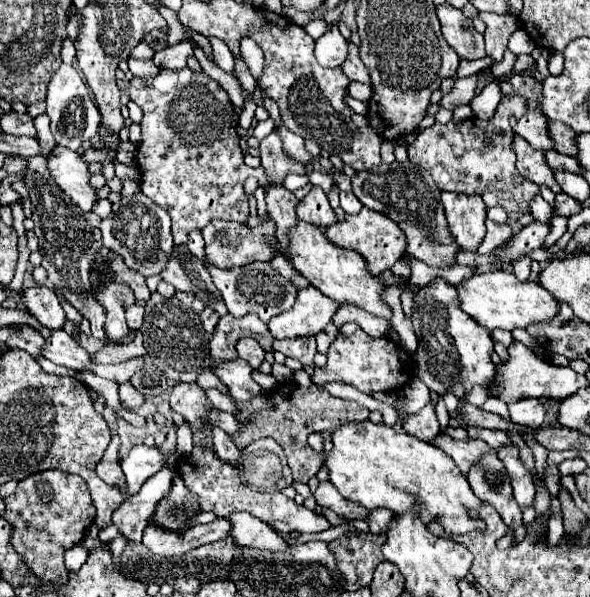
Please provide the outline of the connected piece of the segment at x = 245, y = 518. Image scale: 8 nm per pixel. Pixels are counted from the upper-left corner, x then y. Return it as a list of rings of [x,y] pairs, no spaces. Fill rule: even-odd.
[[[235,512],[229,514],[227,520],[231,522],[229,536],[239,546],[251,546],[259,550],[285,550],[287,540],[281,538],[271,526],[261,522],[249,512]]]

